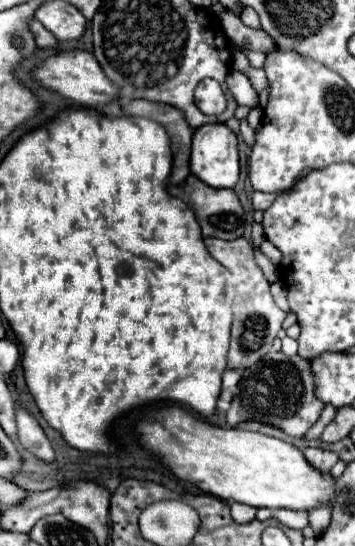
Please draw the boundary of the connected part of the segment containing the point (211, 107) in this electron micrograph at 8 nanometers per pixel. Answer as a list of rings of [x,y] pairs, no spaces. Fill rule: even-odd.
[[[206,78],[197,85],[194,99],[198,108],[206,115],[218,116],[227,106],[220,84],[211,78]]]

